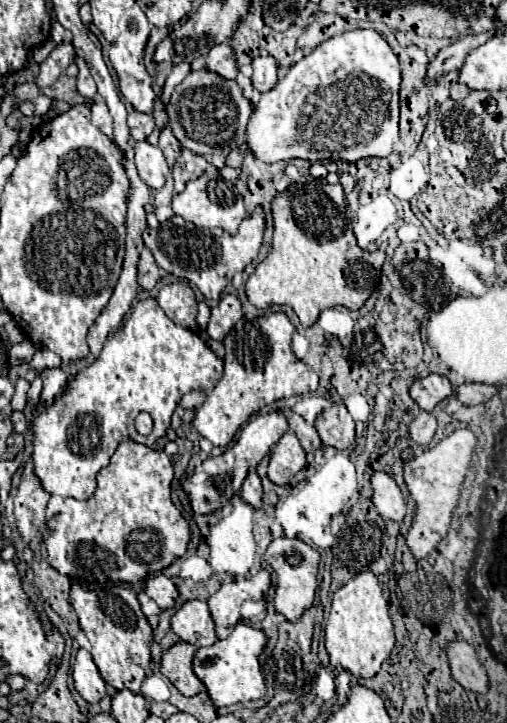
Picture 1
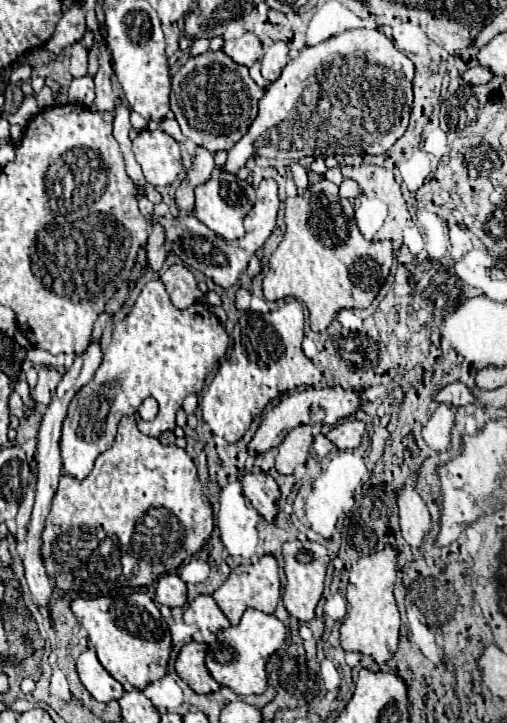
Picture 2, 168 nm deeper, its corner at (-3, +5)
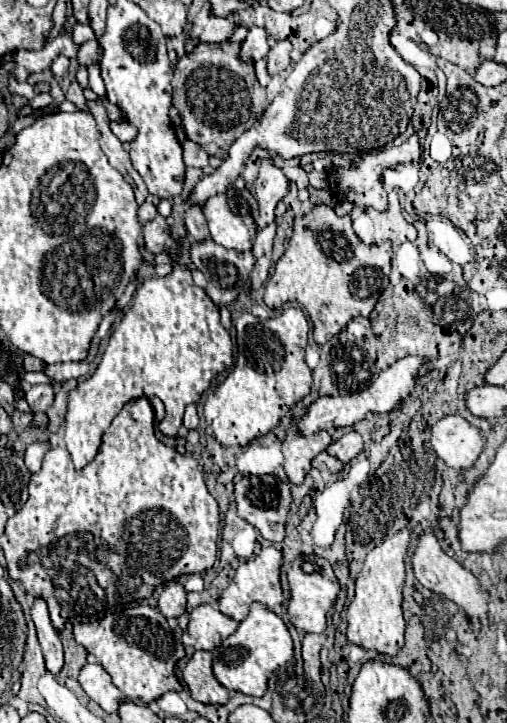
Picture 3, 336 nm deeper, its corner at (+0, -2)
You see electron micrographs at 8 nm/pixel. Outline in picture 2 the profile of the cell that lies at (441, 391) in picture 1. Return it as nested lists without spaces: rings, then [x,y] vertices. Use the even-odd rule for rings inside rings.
[[[456,381],[456,383],[450,383],[450,385],[442,387],[442,389],[438,391],[438,395],[436,395],[436,401],[438,401],[438,403],[446,403],[446,405],[458,407],[458,405],[474,403],[474,397],[472,397],[470,389],[468,389],[464,383]]]

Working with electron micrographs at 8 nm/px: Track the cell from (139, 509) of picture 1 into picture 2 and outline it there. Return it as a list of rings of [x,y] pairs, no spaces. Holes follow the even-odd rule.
[[[124,417],[118,425],[118,435],[114,439],[114,445],[108,451],[98,455],[92,473],[84,481],[76,481],[76,479],[68,477],[66,473],[62,475],[58,491],[52,501],[52,511],[46,519],[46,529],[42,533],[42,557],[44,557],[44,565],[48,569],[48,575],[54,577],[60,593],[74,591],[74,593],[86,593],[86,595],[102,595],[102,593],[106,593],[110,589],[118,589],[118,587],[144,587],[144,585],[150,585],[152,581],[156,581],[160,575],[174,571],[186,557],[194,555],[196,551],[200,551],[204,547],[206,539],[212,533],[212,527],[214,527],[212,525],[212,509],[202,499],[202,485],[198,481],[196,467],[194,467],[192,459],[188,457],[188,453],[176,445],[162,445],[158,439],[142,435],[136,427],[134,417]]]

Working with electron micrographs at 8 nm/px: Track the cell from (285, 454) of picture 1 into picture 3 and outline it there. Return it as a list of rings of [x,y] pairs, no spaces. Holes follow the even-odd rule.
[[[319,430],[315,434],[287,434],[283,440],[283,456],[285,456],[285,474],[291,484],[303,484],[305,476],[311,470],[311,460],[323,452],[333,438]]]

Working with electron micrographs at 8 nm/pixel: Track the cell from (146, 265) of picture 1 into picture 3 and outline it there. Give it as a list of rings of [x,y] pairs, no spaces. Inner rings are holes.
[[[157,214],[151,222],[143,226],[145,248],[151,254],[161,254],[167,250],[167,236],[169,236],[169,224],[161,214]]]

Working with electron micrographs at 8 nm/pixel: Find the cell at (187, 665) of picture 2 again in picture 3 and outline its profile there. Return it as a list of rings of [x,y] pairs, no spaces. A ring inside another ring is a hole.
[[[197,650],[183,668],[183,678],[191,690],[191,696],[203,704],[227,704],[229,690],[219,684],[211,670],[213,654]]]

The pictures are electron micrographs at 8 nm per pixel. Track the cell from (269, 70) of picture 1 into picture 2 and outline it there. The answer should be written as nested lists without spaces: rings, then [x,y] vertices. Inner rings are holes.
[[[278,41],[274,43],[262,57],[262,77],[268,81],[276,81],[284,69],[284,65],[288,63],[288,47]]]

